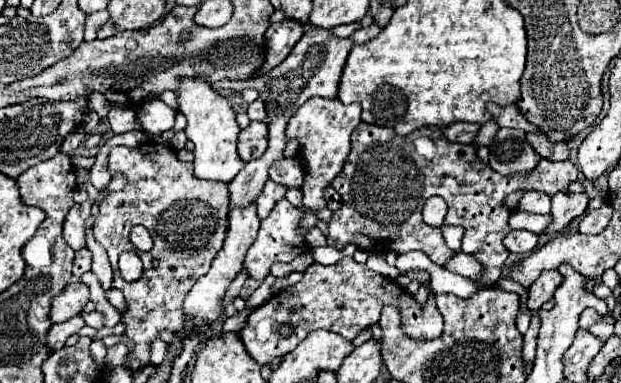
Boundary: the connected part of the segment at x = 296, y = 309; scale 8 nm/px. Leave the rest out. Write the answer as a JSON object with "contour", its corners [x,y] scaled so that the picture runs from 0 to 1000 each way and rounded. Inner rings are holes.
{"contour":[[[551,674],[535,695],[522,695],[506,684],[493,700],[486,731],[470,752],[461,752],[441,768],[432,789],[406,809],[396,851],[386,862],[386,883],[396,903],[396,919],[419,950],[435,950],[441,935],[454,935],[483,898],[496,867],[525,856],[554,877],[557,888],[570,888],[586,856],[605,846],[612,836],[612,809],[622,794],[634,794],[647,820],[647,856],[660,883],[670,888],[699,888],[712,872],[712,820],[702,809],[699,768],[689,773],[686,799],[676,799],[651,752],[634,742],[628,726],[599,710],[589,689],[576,689],[570,674]],[[454,841],[473,846],[473,872],[467,883],[451,883],[444,872],[444,851]]]}

